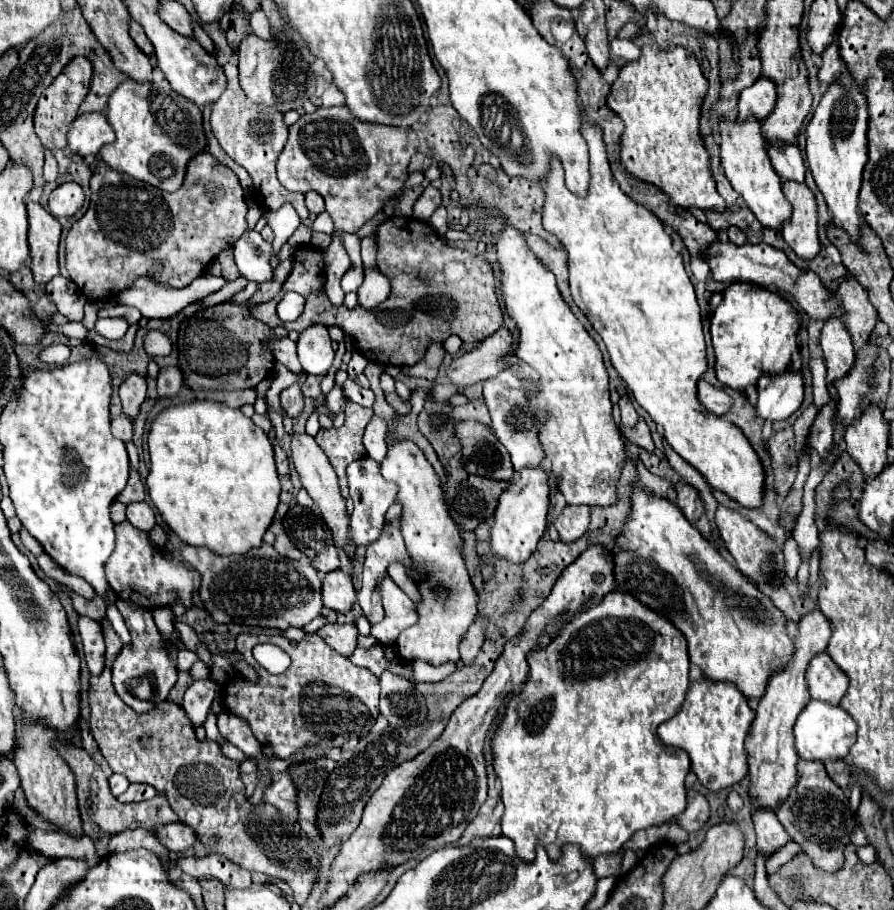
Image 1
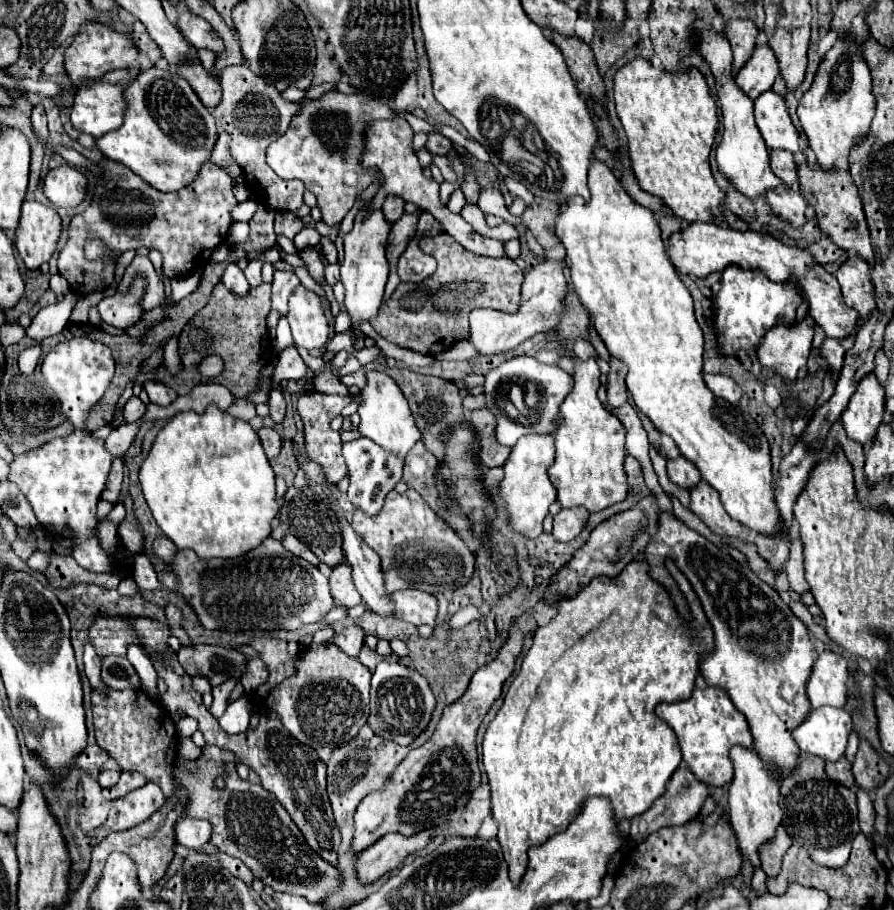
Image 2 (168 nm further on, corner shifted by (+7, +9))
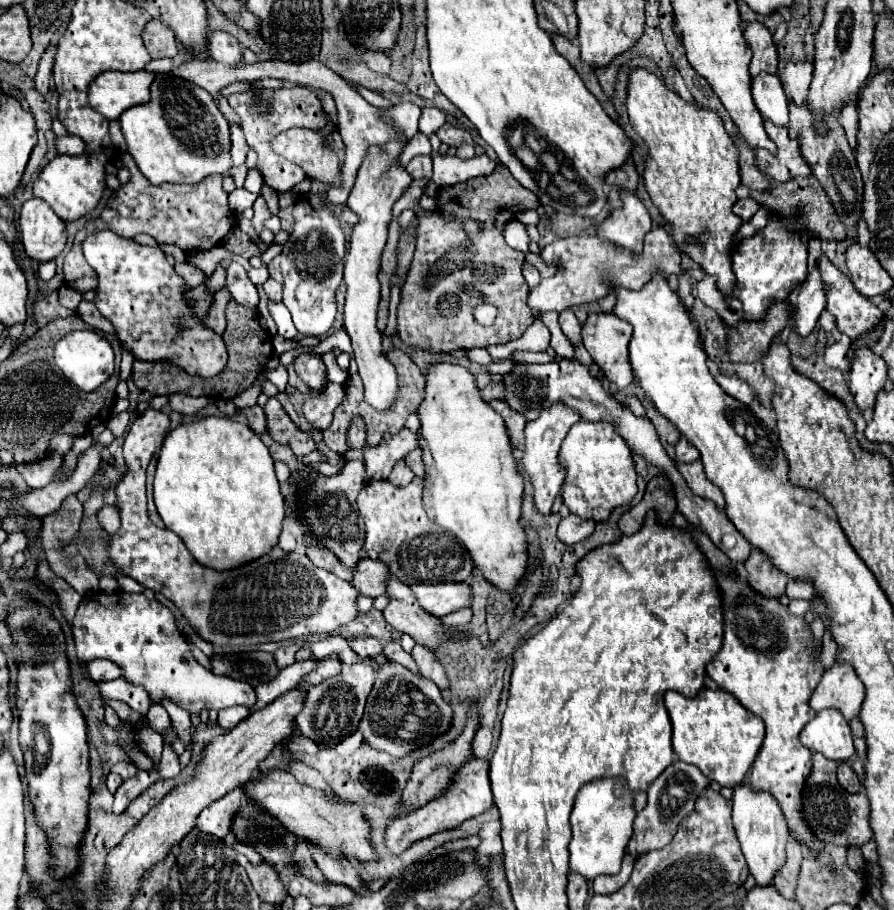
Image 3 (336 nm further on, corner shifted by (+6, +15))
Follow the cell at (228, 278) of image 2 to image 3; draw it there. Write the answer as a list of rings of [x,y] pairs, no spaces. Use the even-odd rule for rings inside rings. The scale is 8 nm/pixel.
[[[232,262],[228,266],[228,274],[226,274],[226,288],[232,292],[234,300],[246,308],[258,308],[260,296],[256,286],[252,284],[252,280],[248,278],[244,266],[240,266],[238,262]]]

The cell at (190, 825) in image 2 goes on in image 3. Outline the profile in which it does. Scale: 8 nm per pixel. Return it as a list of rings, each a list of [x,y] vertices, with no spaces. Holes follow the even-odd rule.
[[[236,788],[228,792],[222,800],[216,800],[208,808],[204,808],[196,820],[196,826],[206,834],[224,838],[226,834],[230,834],[232,816],[236,816],[236,808],[240,808],[240,804],[244,802],[246,802],[244,790]]]

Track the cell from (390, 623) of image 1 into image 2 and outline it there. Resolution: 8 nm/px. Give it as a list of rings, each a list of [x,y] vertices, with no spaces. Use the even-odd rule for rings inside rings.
[[[399,590],[389,594],[389,600],[393,602],[395,618],[411,622],[415,626],[421,626],[421,624],[435,626],[437,600],[433,594],[427,594],[421,590]]]

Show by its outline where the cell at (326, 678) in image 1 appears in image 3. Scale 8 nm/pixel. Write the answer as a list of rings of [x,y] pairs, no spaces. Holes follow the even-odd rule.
[[[362,660],[358,664],[344,664],[340,676],[310,688],[304,700],[304,708],[296,718],[300,732],[312,738],[316,744],[336,746],[358,728],[372,684],[374,684],[374,668],[370,666],[368,660]]]

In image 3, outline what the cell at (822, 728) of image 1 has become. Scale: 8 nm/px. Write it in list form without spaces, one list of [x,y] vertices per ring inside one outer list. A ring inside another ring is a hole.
[[[834,708],[818,712],[816,718],[802,728],[800,742],[830,760],[848,760],[854,756],[850,726]]]

